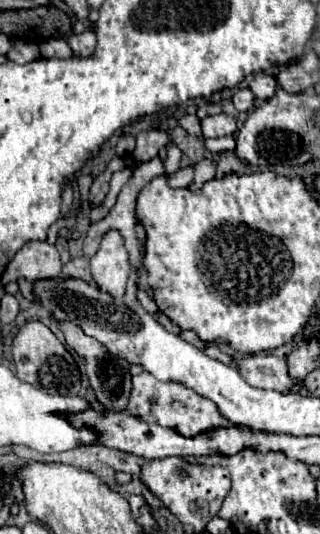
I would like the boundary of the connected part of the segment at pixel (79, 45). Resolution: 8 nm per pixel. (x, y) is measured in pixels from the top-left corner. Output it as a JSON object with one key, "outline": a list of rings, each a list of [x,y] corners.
{"outline":[[[86,29],[80,35],[70,35],[68,43],[70,43],[76,57],[88,57],[88,55],[92,55],[92,51],[96,47],[96,31]]]}

